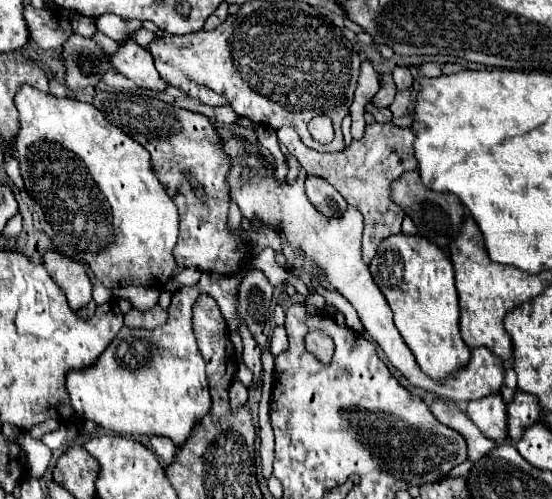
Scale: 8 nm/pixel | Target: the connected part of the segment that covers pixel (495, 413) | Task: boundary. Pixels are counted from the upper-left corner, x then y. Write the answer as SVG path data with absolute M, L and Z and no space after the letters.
M500 395L472 401L468 403L466 411L472 423L482 431L484 437L488 437L494 443L508 441L508 423L506 423L508 413L506 413L506 405Z

